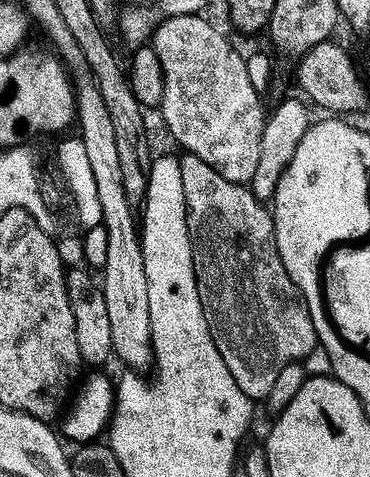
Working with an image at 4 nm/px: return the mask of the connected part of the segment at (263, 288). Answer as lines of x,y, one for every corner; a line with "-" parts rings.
184,154
179,157
180,169
182,170
182,190
186,194
186,226
189,228
190,242
192,243
192,265
194,266
194,278
196,279
196,289
200,305
204,311
204,317
210,330
210,338
222,354
222,362
226,362
226,370
230,370
230,378
238,382
238,390
246,394
249,400
259,402
263,396
268,396
272,392
272,387
280,380
280,375
291,366
292,363
302,362
312,351
318,347
314,322
310,318
310,310
304,301
304,295
294,286
290,274
286,274
286,266
282,266
282,258
278,254
276,245
276,228
272,224
272,213
253,193
252,189
243,183
228,181
218,173
217,170
207,165
202,158
194,155

